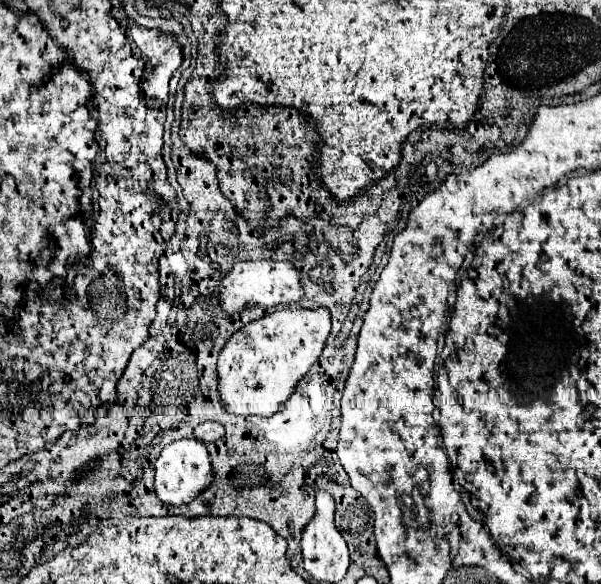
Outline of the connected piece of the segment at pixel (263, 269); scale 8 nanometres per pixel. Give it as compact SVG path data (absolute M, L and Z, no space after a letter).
M243 261L241 265L235 265L231 271L224 275L221 285L219 285L218 299L223 311L228 315L234 312L243 311L249 305L261 305L262 308L275 307L275 305L287 305L287 303L297 303L305 295L299 271L287 263L287 261L257 261L249 263Z

